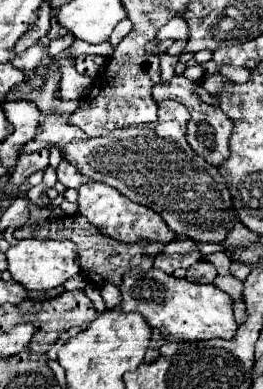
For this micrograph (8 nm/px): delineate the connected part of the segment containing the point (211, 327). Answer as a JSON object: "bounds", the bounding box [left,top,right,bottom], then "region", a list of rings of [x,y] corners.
{"bounds":[118,268,238,342],"region":[[[158,268],[150,270],[128,270],[122,276],[122,284],[118,286],[122,294],[120,310],[122,312],[140,312],[144,320],[152,328],[160,328],[164,340],[172,342],[196,342],[234,338],[238,324],[232,314],[232,298],[218,290],[214,284],[192,284],[188,280],[174,278]]]}

